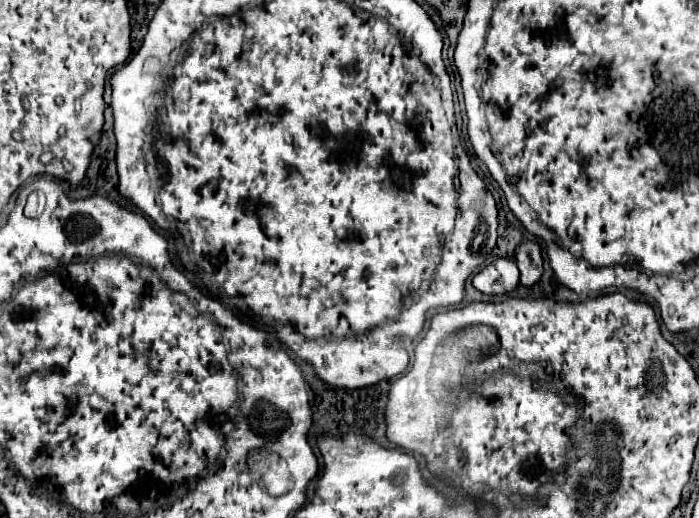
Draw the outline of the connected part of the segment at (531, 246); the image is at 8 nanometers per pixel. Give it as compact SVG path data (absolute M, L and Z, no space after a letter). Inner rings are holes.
M523 240L515 250L515 262L521 272L521 284L533 286L543 274L543 254L539 242Z

